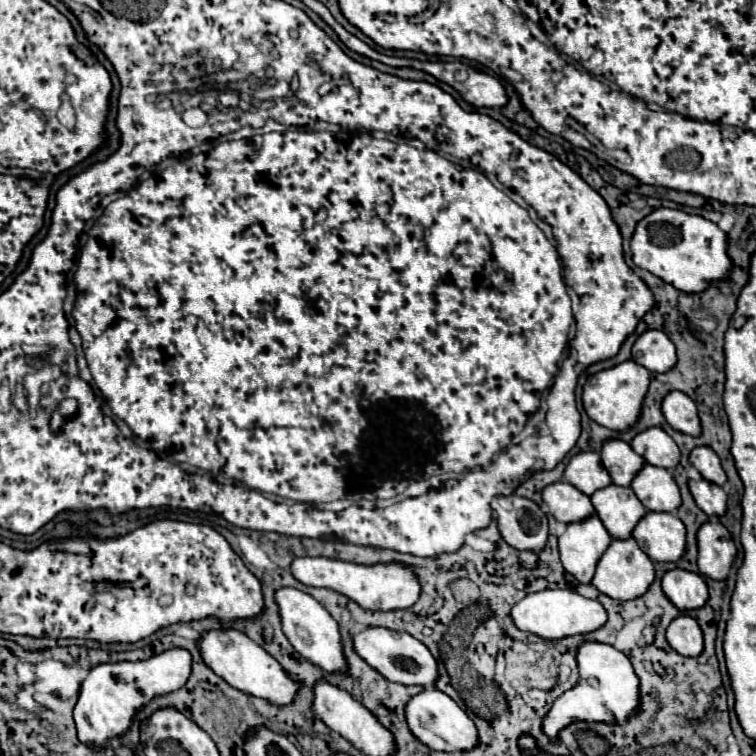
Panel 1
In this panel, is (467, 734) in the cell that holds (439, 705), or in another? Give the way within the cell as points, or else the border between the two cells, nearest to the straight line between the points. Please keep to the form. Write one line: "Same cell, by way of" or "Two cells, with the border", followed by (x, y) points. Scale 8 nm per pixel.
Same cell, by way of (455, 718)

